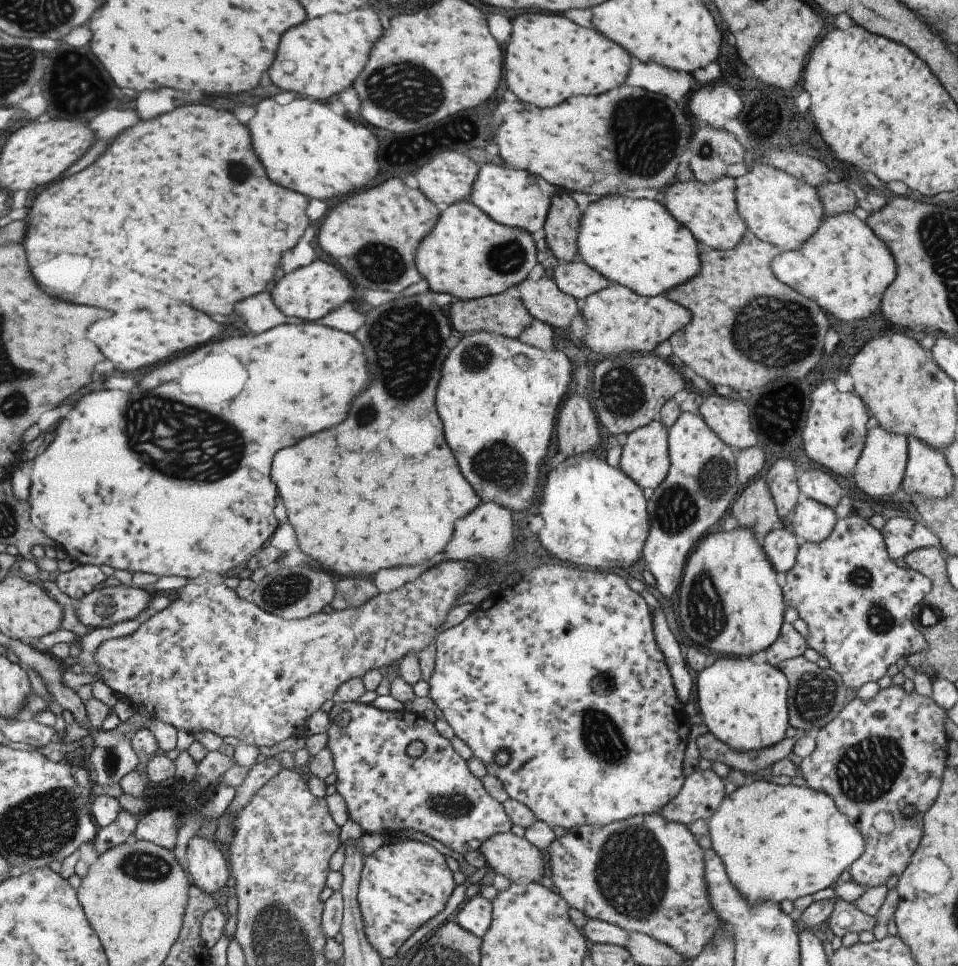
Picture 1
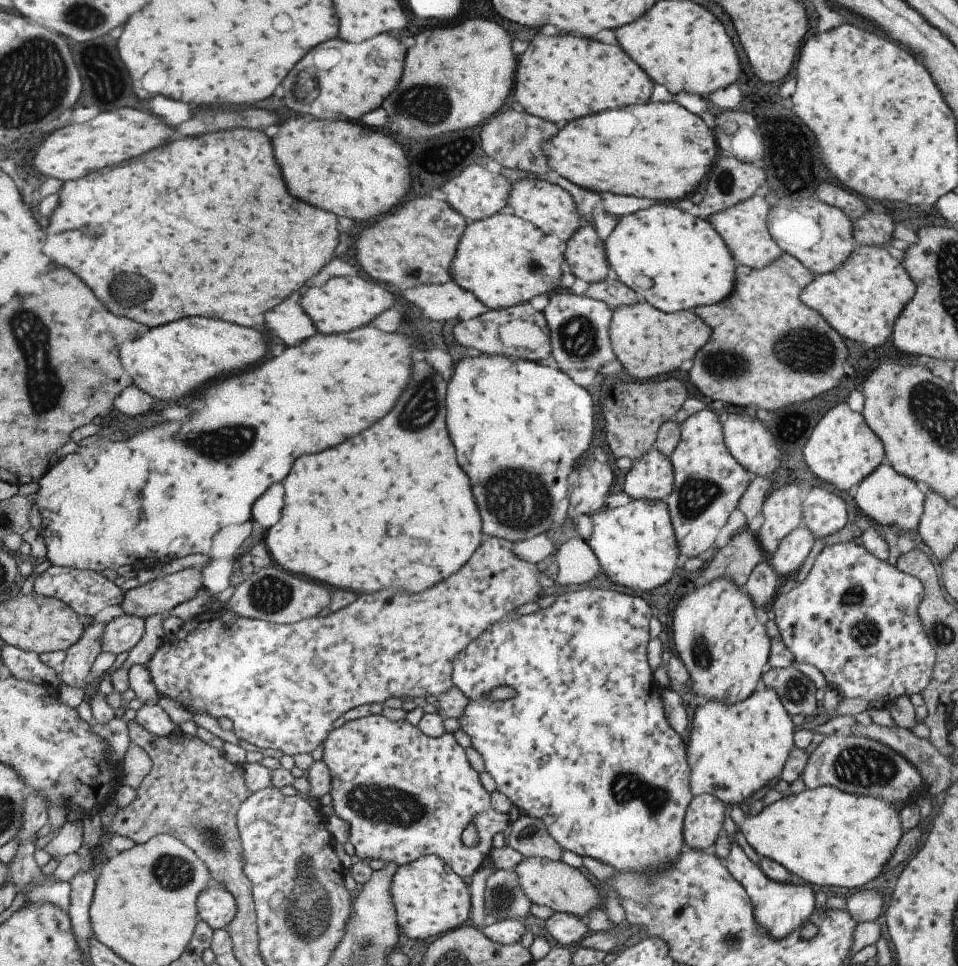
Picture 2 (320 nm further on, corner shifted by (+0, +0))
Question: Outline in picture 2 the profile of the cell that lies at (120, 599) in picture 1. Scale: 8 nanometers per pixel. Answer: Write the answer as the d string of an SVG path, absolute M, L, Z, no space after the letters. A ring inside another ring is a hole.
M188 567L127 591L121 607L125 614L139 615L145 619L153 614L163 614L195 597L201 588L202 570Z

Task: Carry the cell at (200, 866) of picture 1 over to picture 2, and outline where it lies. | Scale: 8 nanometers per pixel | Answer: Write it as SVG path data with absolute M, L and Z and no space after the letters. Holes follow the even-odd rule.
M212 882L198 897L197 910L200 920L216 931L225 928L233 920L236 904L234 898L222 886Z

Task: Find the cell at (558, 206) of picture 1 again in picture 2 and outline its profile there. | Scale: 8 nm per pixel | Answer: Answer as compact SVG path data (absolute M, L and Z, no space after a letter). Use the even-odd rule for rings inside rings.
M589 220L583 221L565 244L564 260L569 264L574 277L588 284L607 278L610 266L605 256L604 244Z

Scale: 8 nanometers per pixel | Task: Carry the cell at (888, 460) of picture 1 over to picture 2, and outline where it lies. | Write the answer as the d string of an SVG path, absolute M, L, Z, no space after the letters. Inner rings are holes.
M881 463L857 485L852 498L855 500L855 506L873 522L908 535L908 532L917 530L925 490L916 482L897 474L887 463Z

